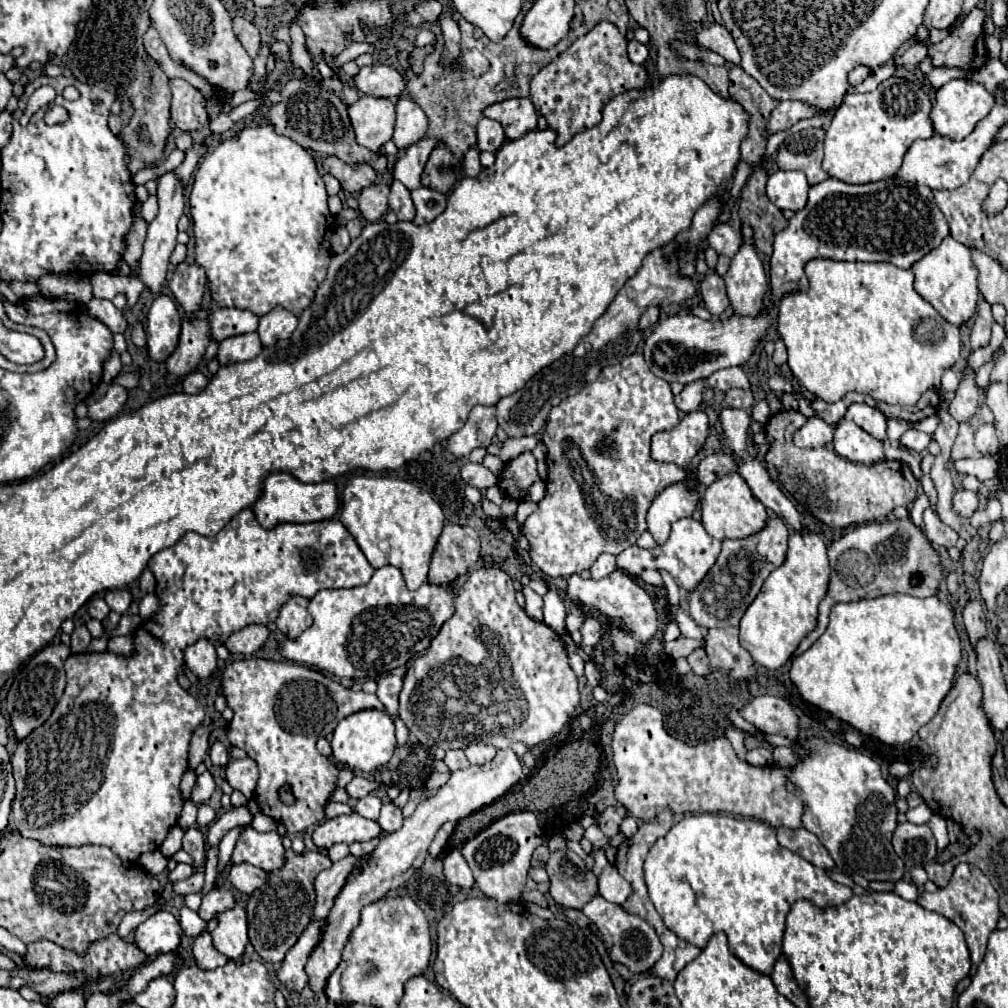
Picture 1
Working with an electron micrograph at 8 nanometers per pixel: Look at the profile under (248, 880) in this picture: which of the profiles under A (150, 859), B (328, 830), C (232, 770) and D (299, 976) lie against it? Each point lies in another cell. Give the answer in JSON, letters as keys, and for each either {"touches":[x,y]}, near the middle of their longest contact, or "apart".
{"A":"apart","B":"apart","C":"apart","D":"apart"}

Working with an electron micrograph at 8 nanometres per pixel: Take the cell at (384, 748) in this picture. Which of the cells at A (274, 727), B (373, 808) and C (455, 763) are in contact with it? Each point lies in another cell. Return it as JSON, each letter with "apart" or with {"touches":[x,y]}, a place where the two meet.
{"A":{"touches":[355,712]},"B":"apart","C":"apart"}

